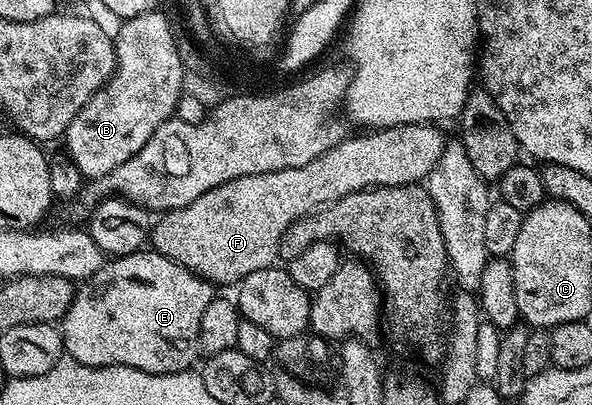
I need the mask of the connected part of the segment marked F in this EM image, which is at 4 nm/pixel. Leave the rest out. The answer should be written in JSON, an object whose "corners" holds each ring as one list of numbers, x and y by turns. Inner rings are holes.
{"corners":[[436,124,427,125,396,125,390,129,378,129,376,131,366,132,366,137,348,136,345,140,340,141,334,149,327,151,323,155,319,155,319,159,311,159,311,163,303,163,303,167,287,167,283,171,267,171,259,175,243,175,239,179,231,179,227,183,223,183,219,187,211,187,211,191,207,191,203,195,199,195,199,199,195,199,195,203,191,203,187,207,179,207,178,209,170,209,162,212,161,217,152,222,151,225,151,245,156,252,170,257,175,263,179,263,185,269,192,271,197,277,203,278,204,281,212,281,214,286,221,285,236,286,247,275,251,275,251,271,259,271,260,269,268,269,278,260,278,249,280,241,283,239,284,232,287,227,291,227,291,223,295,223,297,219,316,212,318,209,333,205,337,200,343,199,344,196,351,195,353,192,359,192,366,189,376,189,378,186,395,187,396,185,416,185,424,182,428,178,431,167,435,167,435,163,439,163,439,155,443,155,447,144,447,137,440,133]]}

